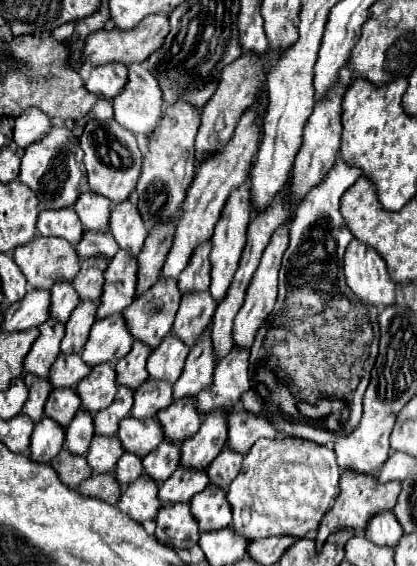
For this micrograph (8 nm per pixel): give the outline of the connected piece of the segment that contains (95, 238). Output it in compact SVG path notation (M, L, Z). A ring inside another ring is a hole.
M85 230L81 242L77 244L77 254L79 258L93 258L93 256L105 256L107 260L111 260L115 256L117 242L113 240L111 232L93 232L93 230Z

